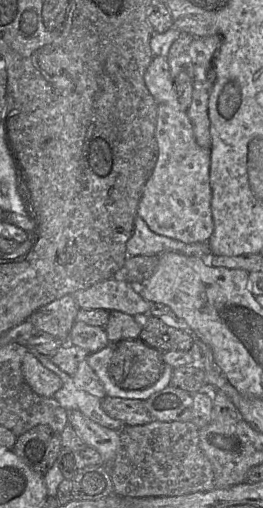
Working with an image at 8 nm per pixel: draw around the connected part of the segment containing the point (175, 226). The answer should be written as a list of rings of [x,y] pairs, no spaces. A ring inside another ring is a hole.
[[[157,56],[147,68],[144,76],[146,87],[156,100],[157,121],[155,138],[158,146],[158,158],[153,172],[145,184],[137,216],[141,217],[150,230],[186,244],[207,243],[214,232],[211,211],[212,191],[210,186],[210,150],[198,145],[192,123],[177,98],[175,81],[170,73],[166,57]]]

